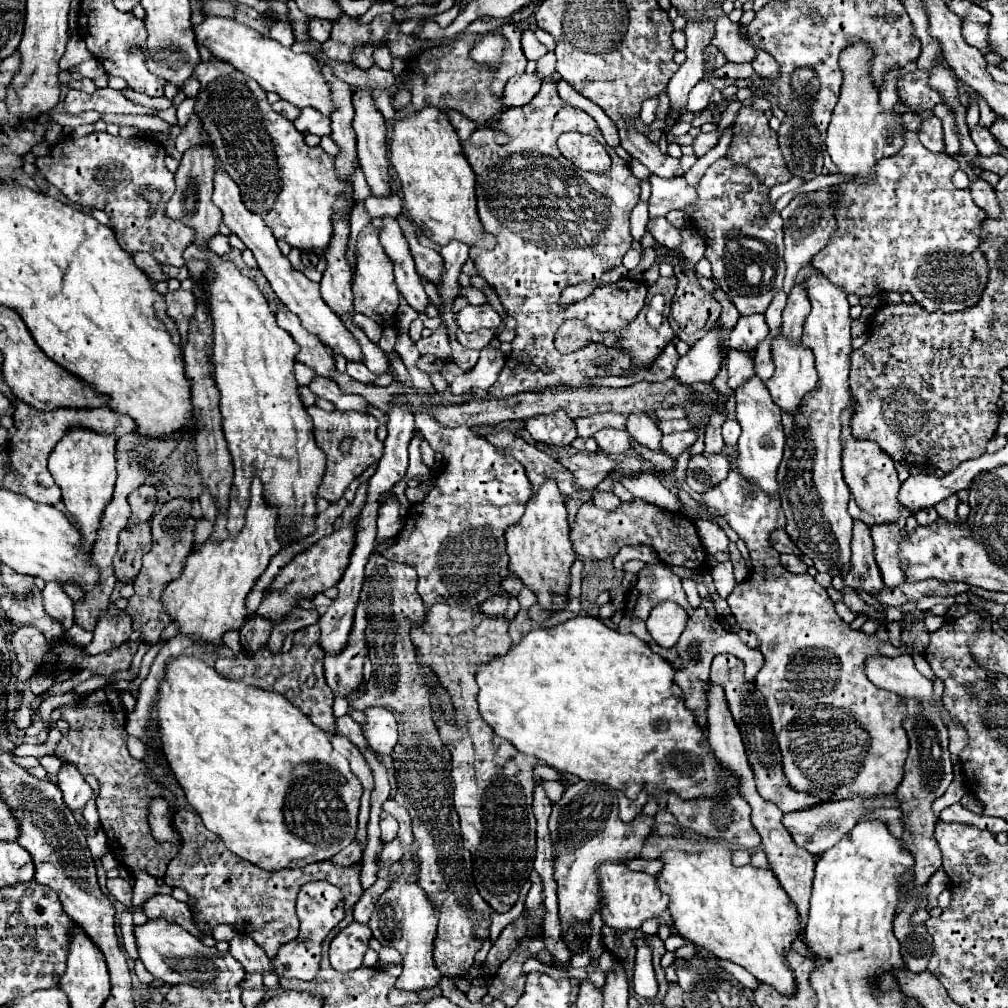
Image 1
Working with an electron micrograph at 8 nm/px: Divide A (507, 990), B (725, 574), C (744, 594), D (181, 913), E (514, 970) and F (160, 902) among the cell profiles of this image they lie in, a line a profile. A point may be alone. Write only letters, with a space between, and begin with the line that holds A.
A E
B
C
D F

